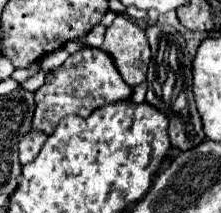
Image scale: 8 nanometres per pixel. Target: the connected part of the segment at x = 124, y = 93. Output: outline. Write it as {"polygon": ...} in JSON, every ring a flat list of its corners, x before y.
{"polygon":[[87,47,77,53,73,53,61,67,53,69,53,75,45,79,45,83,35,91,35,115,33,115,33,129,45,131,47,135,53,133,57,123,65,115,79,115,79,117,89,117,93,109,99,109,103,105,115,103,115,101,125,101,129,99,133,89,123,81,119,71,115,69,113,57,99,49,99,47]]}

